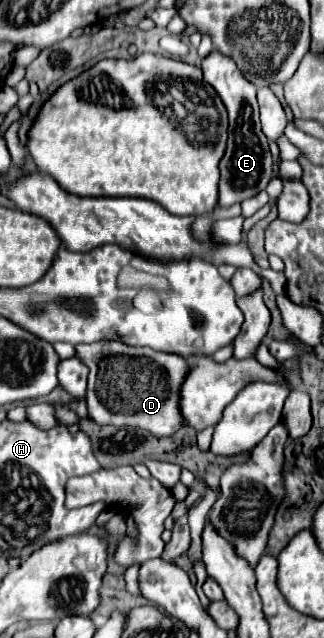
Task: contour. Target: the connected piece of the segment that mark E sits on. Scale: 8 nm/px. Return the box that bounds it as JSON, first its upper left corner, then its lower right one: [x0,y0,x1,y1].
[202,52,272,208]

